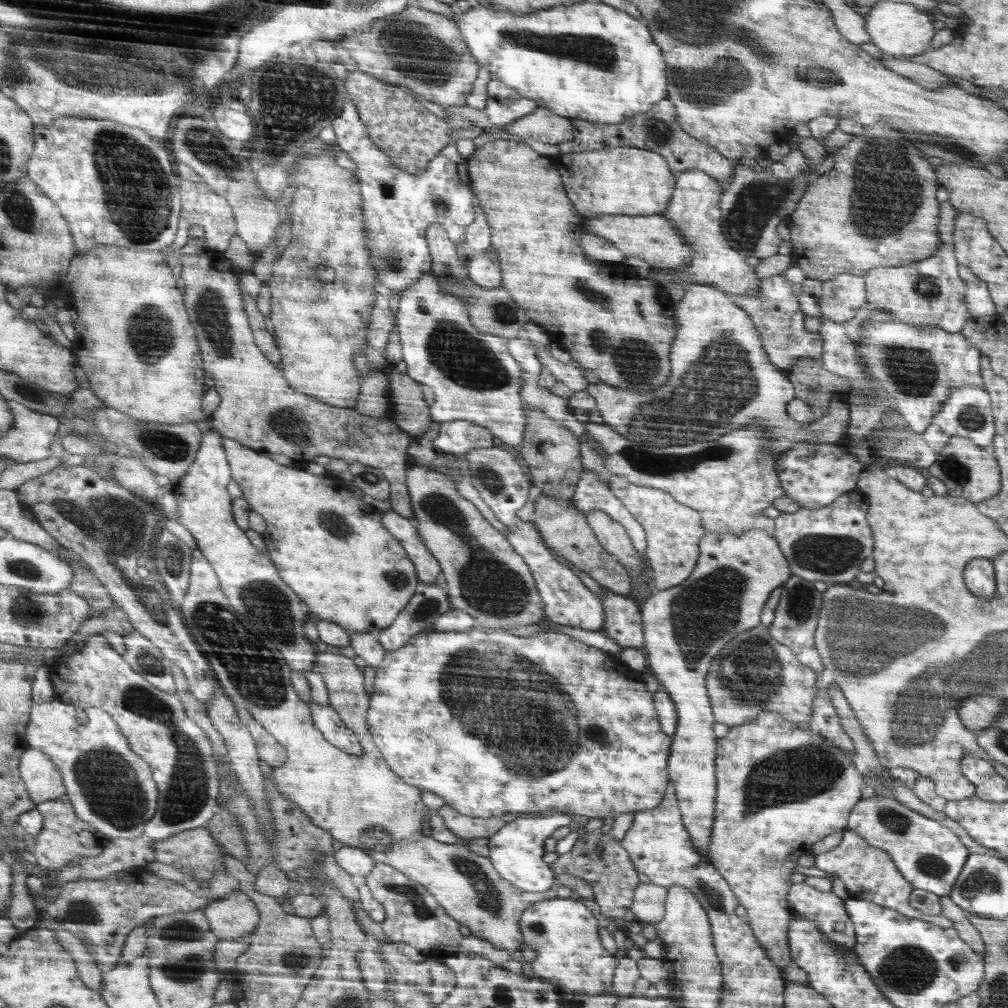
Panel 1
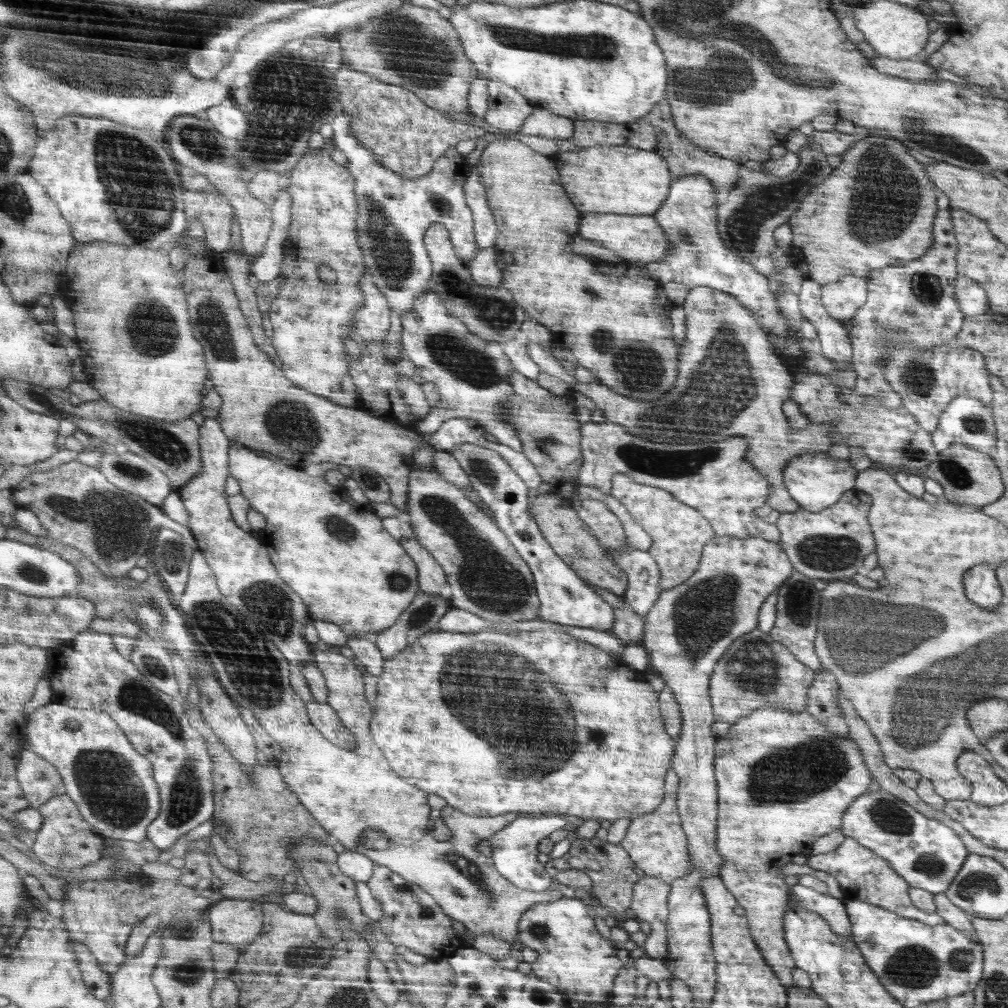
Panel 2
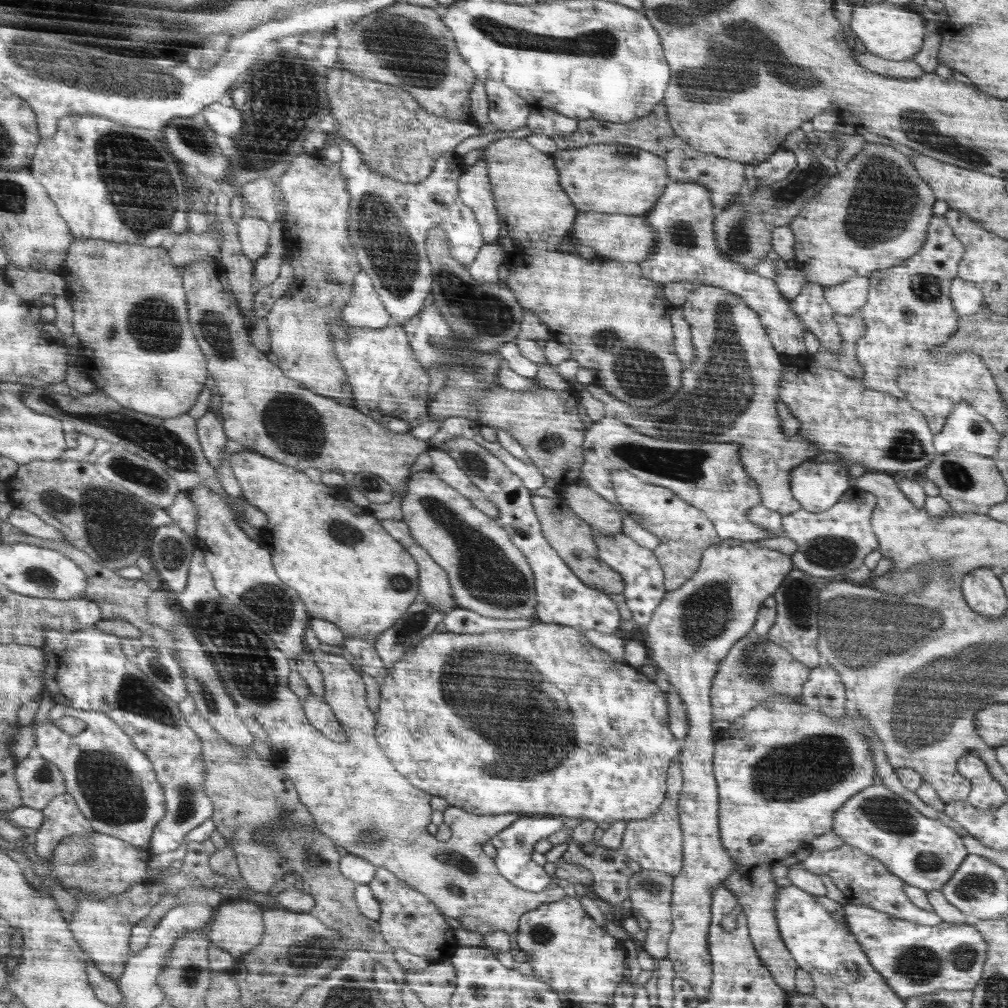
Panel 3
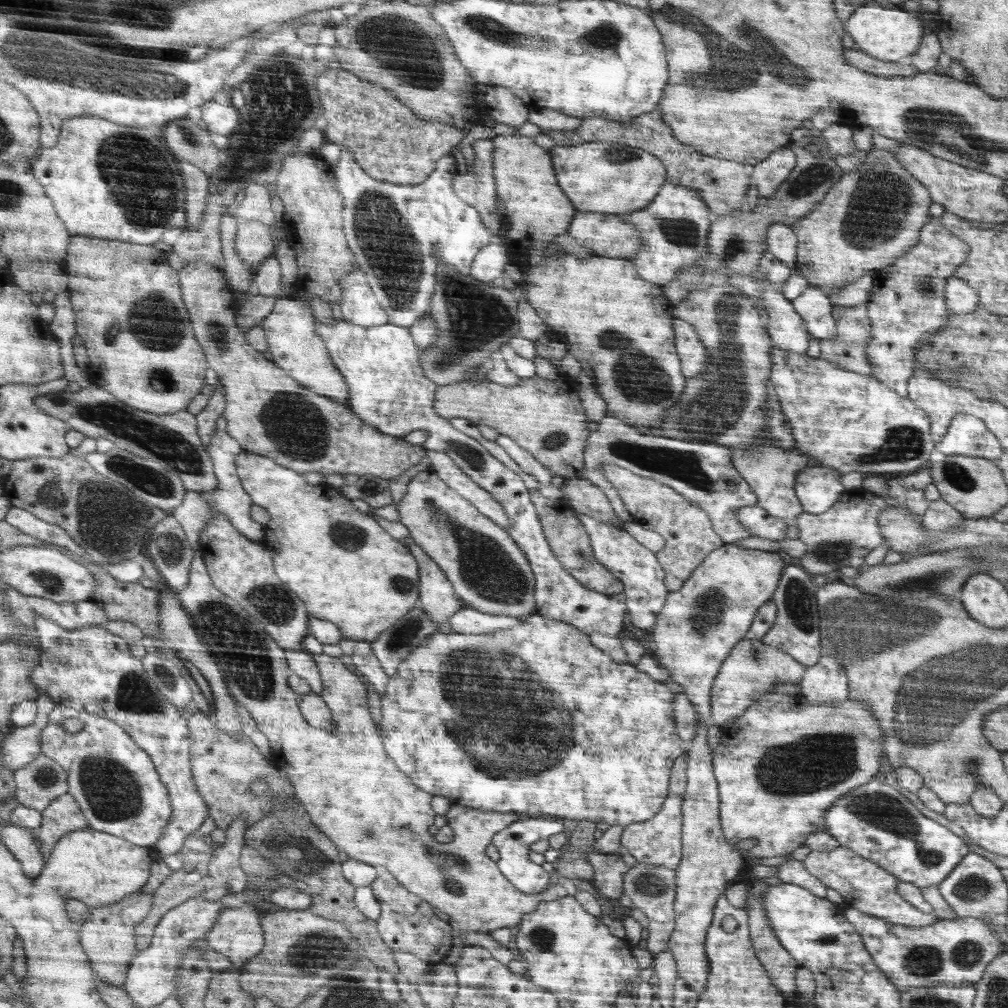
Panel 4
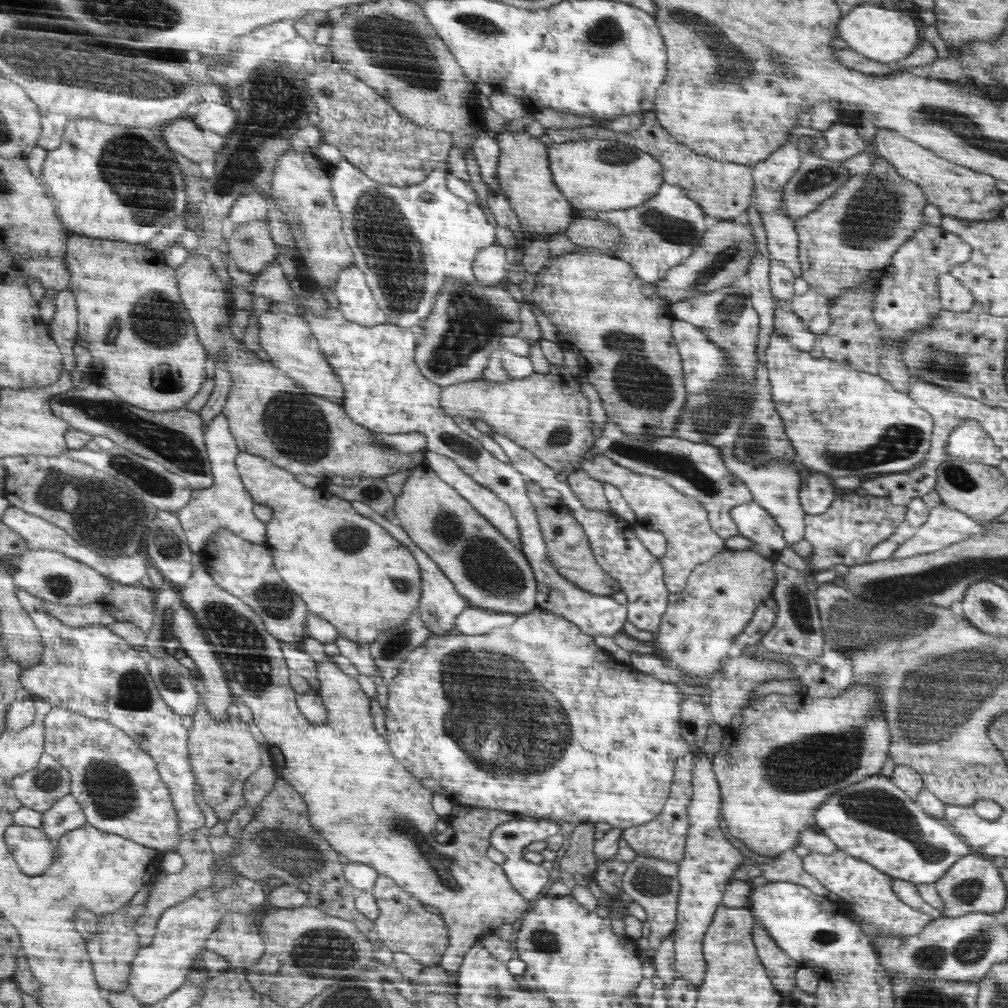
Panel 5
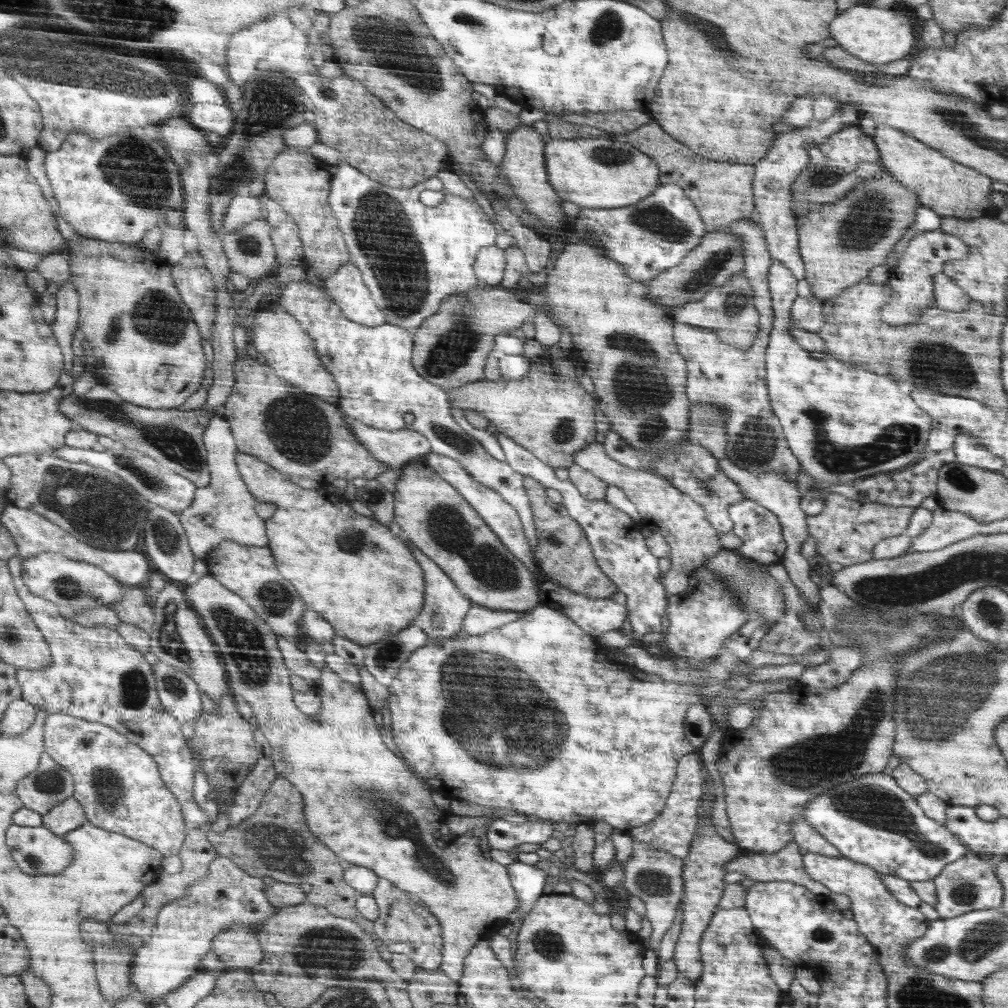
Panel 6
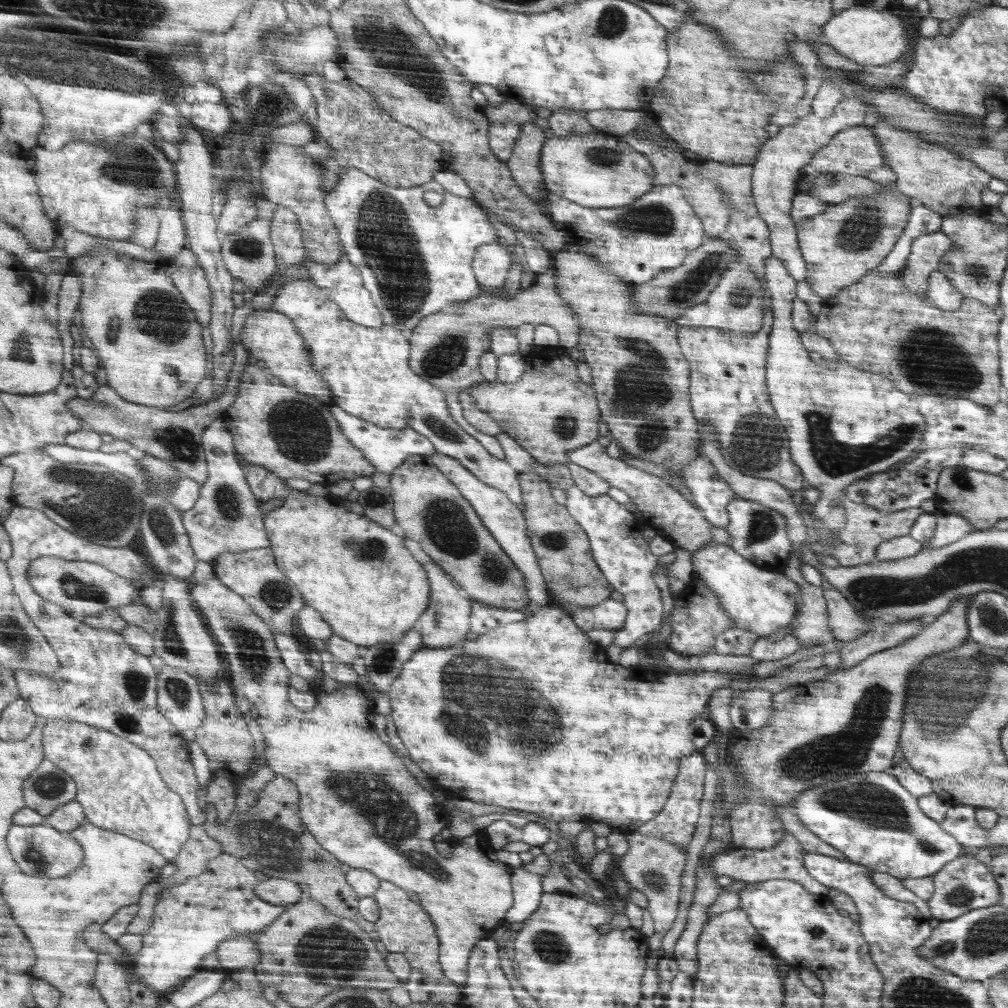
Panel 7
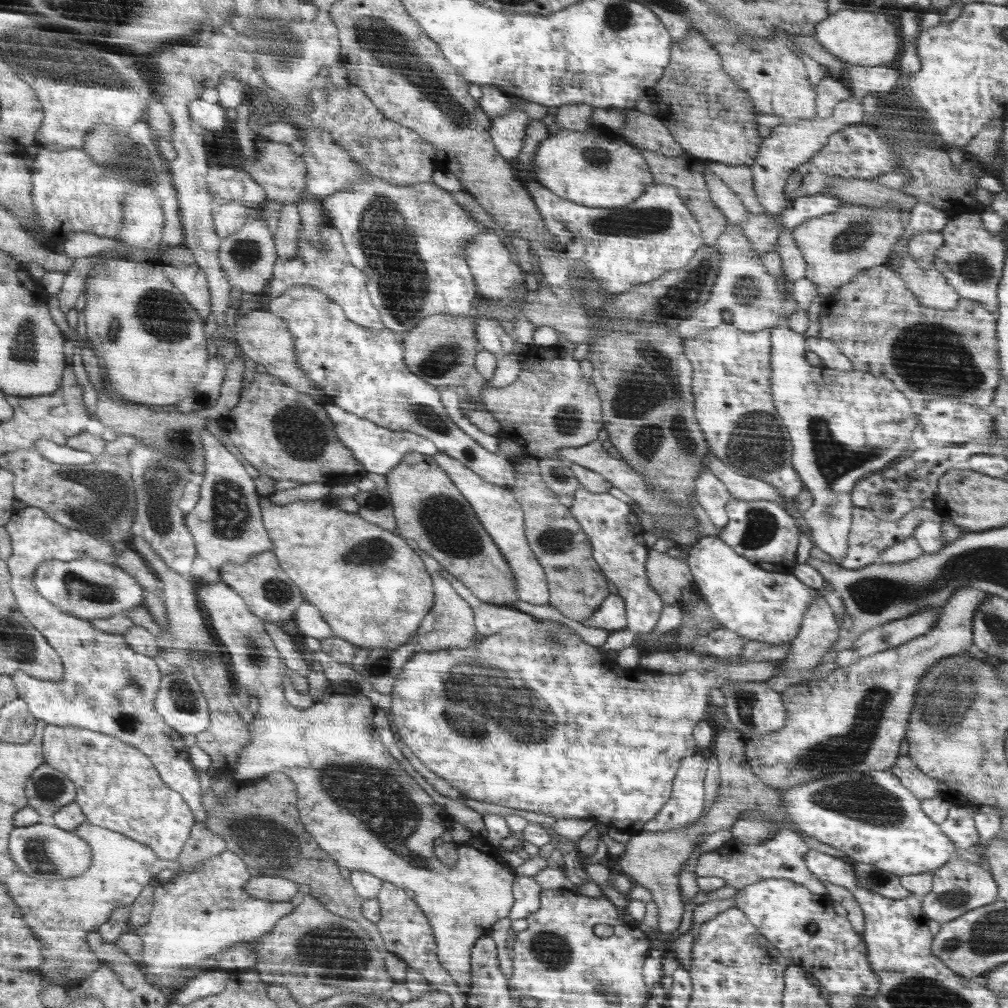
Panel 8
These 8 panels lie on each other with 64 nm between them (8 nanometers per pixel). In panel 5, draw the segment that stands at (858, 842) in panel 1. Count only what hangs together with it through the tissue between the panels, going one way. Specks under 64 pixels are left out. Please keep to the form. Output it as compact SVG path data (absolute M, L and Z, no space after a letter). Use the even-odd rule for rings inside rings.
M837 850L833 854L811 852L803 858L804 871L816 878L829 892L837 894L850 904L850 911L855 914L861 929L869 938L875 938L875 932L891 932L901 936L916 936L932 921L932 917L919 909L908 906L894 894L893 880L888 874L878 871L862 859L856 859L844 851Z

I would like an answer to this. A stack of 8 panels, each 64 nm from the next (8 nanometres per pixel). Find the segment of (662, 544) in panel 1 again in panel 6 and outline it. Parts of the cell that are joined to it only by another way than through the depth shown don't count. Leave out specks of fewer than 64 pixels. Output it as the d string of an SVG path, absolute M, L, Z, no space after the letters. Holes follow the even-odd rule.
M593 442L585 449L579 450L573 457L575 465L588 470L596 478L622 489L635 504L642 521L647 520L650 528L657 530L668 540L671 546L669 557L672 558L672 565L662 582L668 594L680 596L690 584L689 577L692 571L702 566L706 559L713 557L713 554L723 547L719 541L717 530L709 522L705 507L694 502L689 494L678 490L665 478L622 466L621 463L616 462L605 453L600 442Z

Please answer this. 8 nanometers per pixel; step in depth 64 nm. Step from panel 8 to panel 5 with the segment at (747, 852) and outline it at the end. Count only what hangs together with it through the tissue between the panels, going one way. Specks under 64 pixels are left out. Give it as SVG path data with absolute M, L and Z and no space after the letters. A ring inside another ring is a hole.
M794 848L772 857L768 863L757 863L744 859L742 866L756 866L762 871L762 876L772 882L792 882L808 887L814 894L827 896L829 891L808 872L804 871L803 860L794 852Z

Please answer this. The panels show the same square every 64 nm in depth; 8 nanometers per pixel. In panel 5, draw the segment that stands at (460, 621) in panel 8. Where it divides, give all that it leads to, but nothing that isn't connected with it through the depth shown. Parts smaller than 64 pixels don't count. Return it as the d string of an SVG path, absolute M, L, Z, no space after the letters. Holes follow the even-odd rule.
M353 500L350 504L360 515L366 516L378 523L378 525L385 528L394 539L410 549L410 553L412 553L412 556L418 563L423 580L423 592L420 606L418 606L418 612L427 630L430 631L432 635L455 632L455 622L458 621L458 616L462 615L462 613L466 611L466 608L469 607L469 602L458 592L452 580L440 569L437 562L434 562L429 555L423 550L420 550L420 548L413 543L413 539L411 539L403 527L399 525L399 520L396 517L389 520L387 517L378 514L378 512L374 512L370 506L366 506L364 502L360 502L359 500Z

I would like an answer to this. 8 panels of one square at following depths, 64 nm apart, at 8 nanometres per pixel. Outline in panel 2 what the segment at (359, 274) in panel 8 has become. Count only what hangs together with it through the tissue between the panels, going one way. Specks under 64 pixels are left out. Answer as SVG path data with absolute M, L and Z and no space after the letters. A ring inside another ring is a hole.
M368 272L361 280L363 303L355 310L354 328L362 340L376 340L374 344L382 344L386 342L390 329L391 310L386 297L375 287Z

